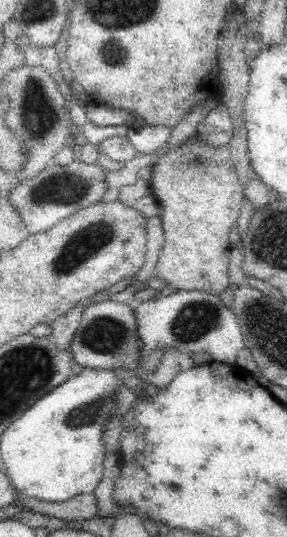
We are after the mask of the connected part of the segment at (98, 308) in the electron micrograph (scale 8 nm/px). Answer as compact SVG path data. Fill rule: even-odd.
M107 300L103 303L93 303L82 311L80 325L68 350L78 368L121 369L128 373L143 369L137 324L131 309L132 303L121 304Z

